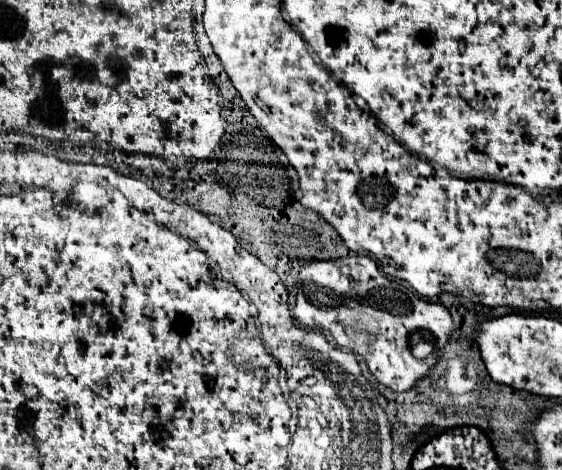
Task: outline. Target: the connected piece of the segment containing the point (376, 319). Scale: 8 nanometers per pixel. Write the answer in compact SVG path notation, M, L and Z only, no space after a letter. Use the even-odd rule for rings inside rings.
M346 256L336 260L316 260L304 266L298 276L298 294L294 312L304 326L322 328L328 332L340 348L358 352L374 378L394 392L404 392L412 388L428 370L438 362L436 350L444 348L452 332L450 312L440 302L428 302L418 296L406 282L390 280L380 270L378 264L368 256Z

